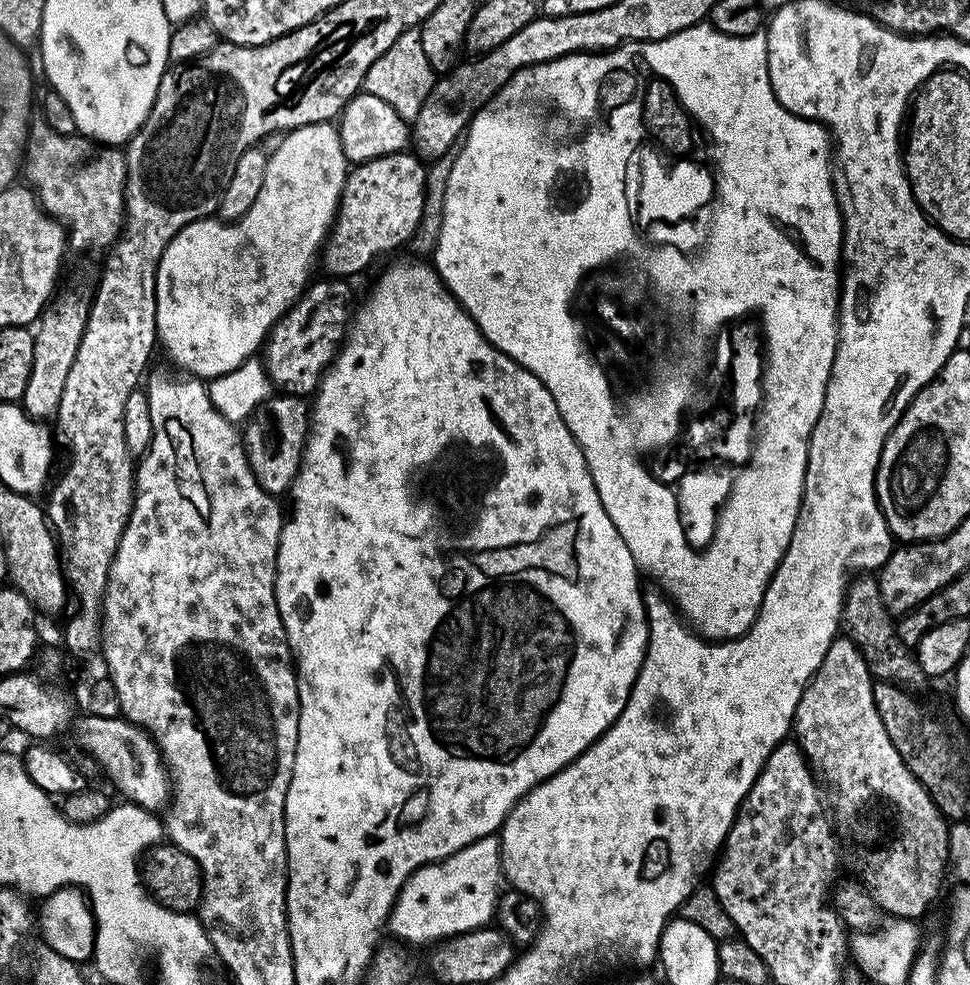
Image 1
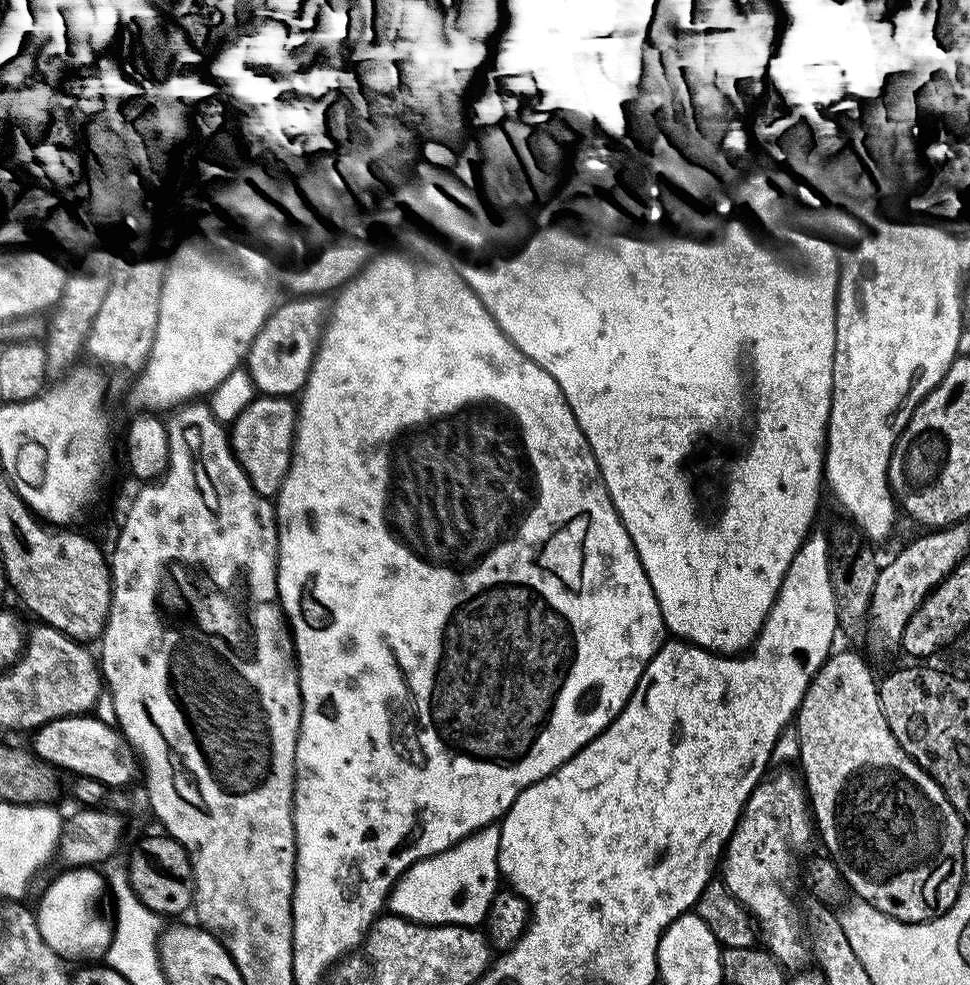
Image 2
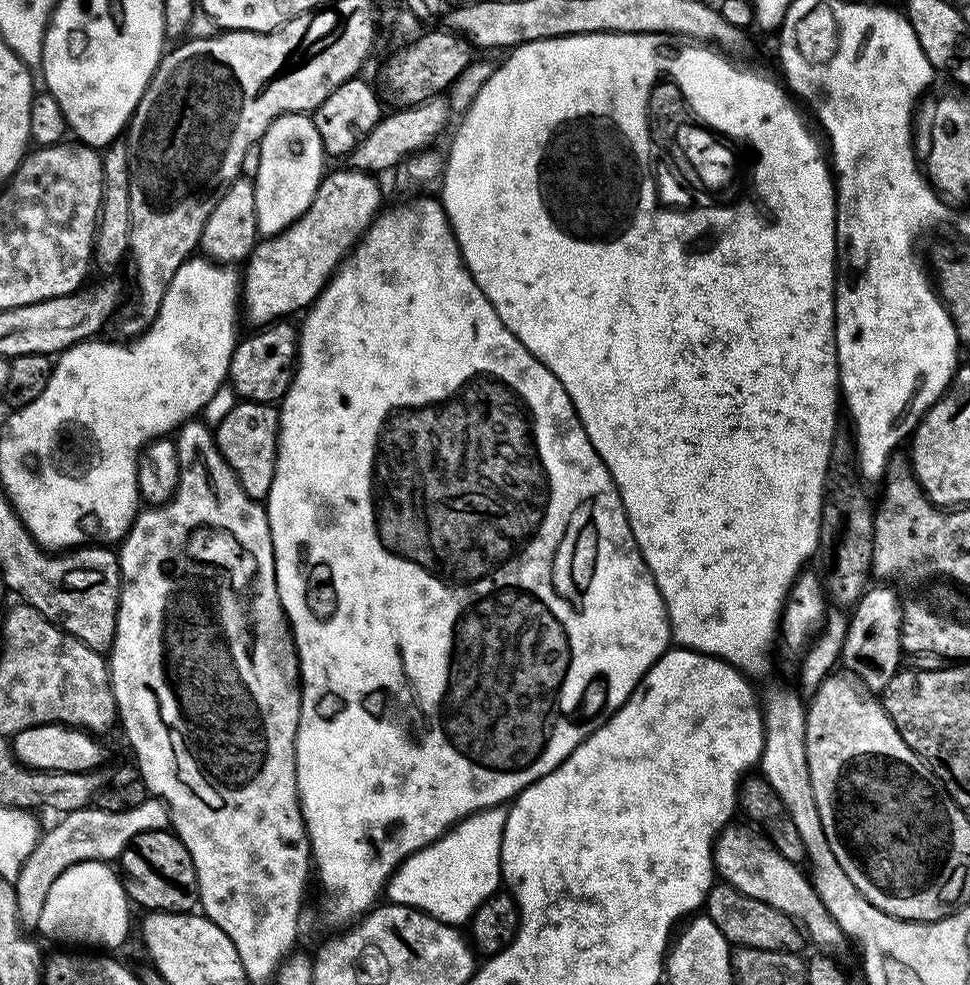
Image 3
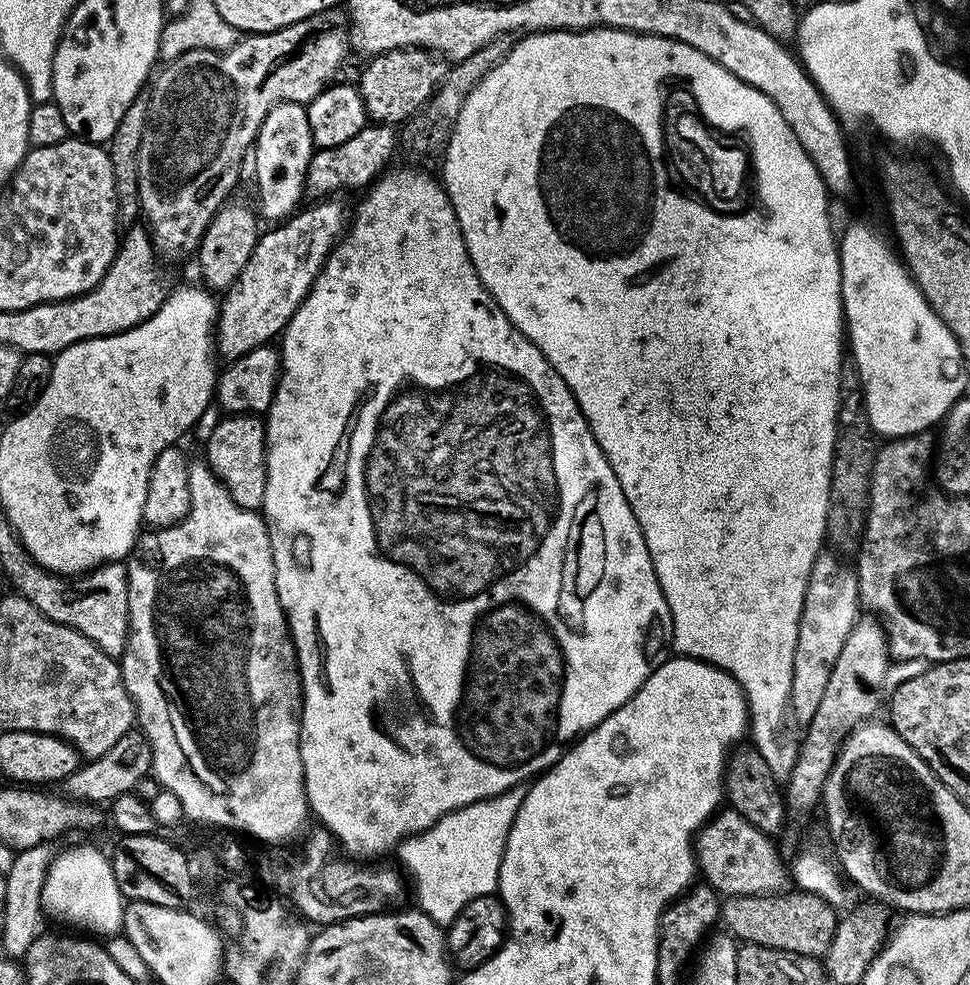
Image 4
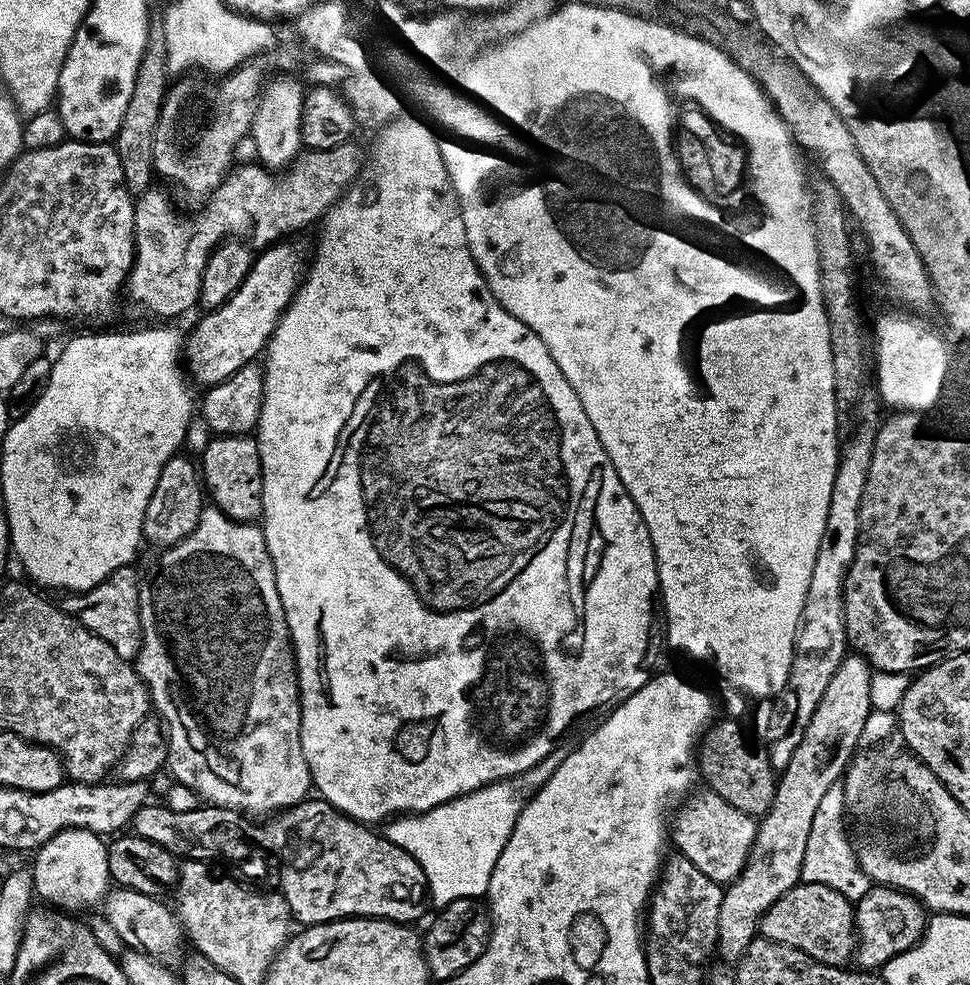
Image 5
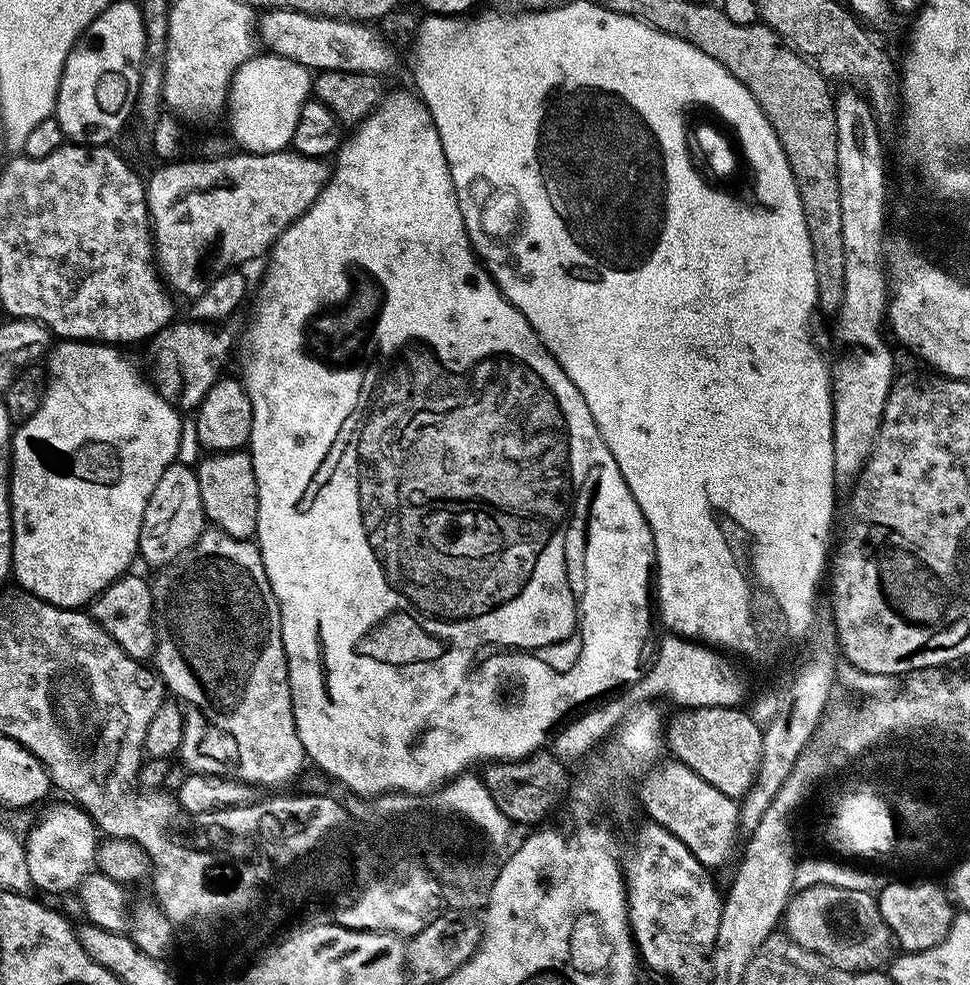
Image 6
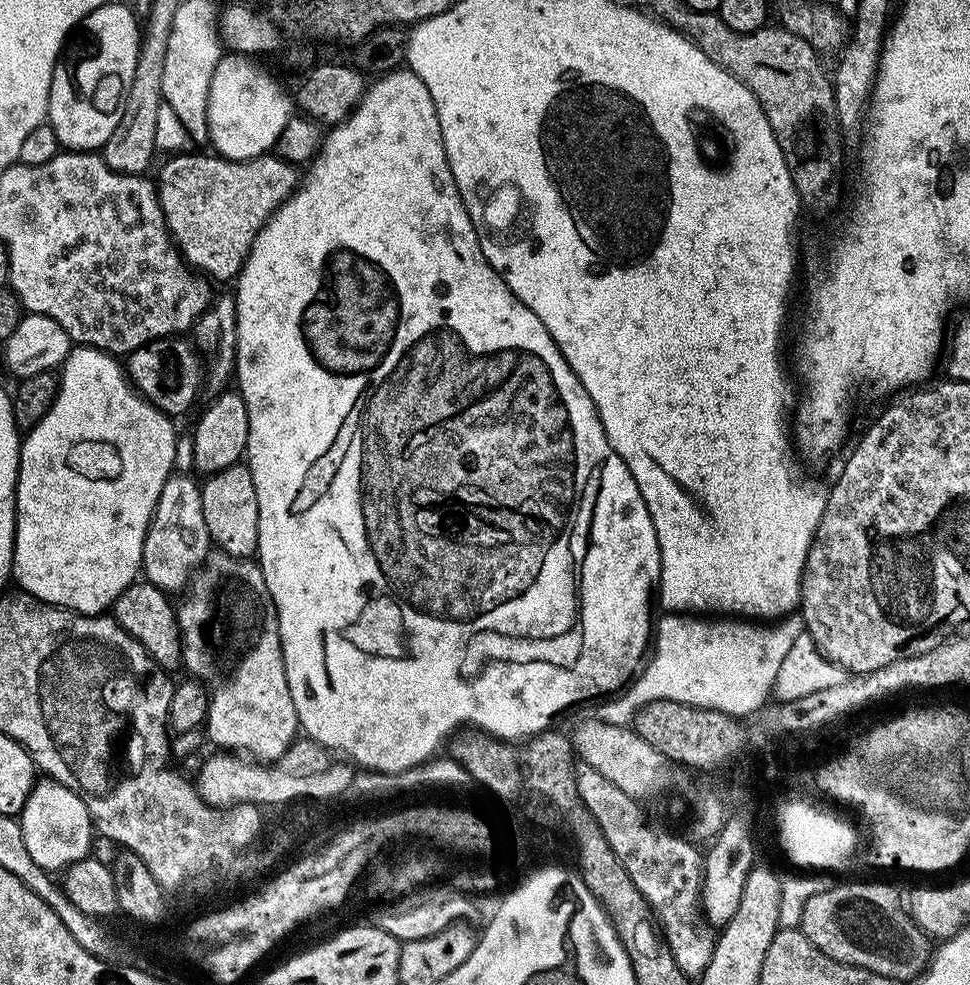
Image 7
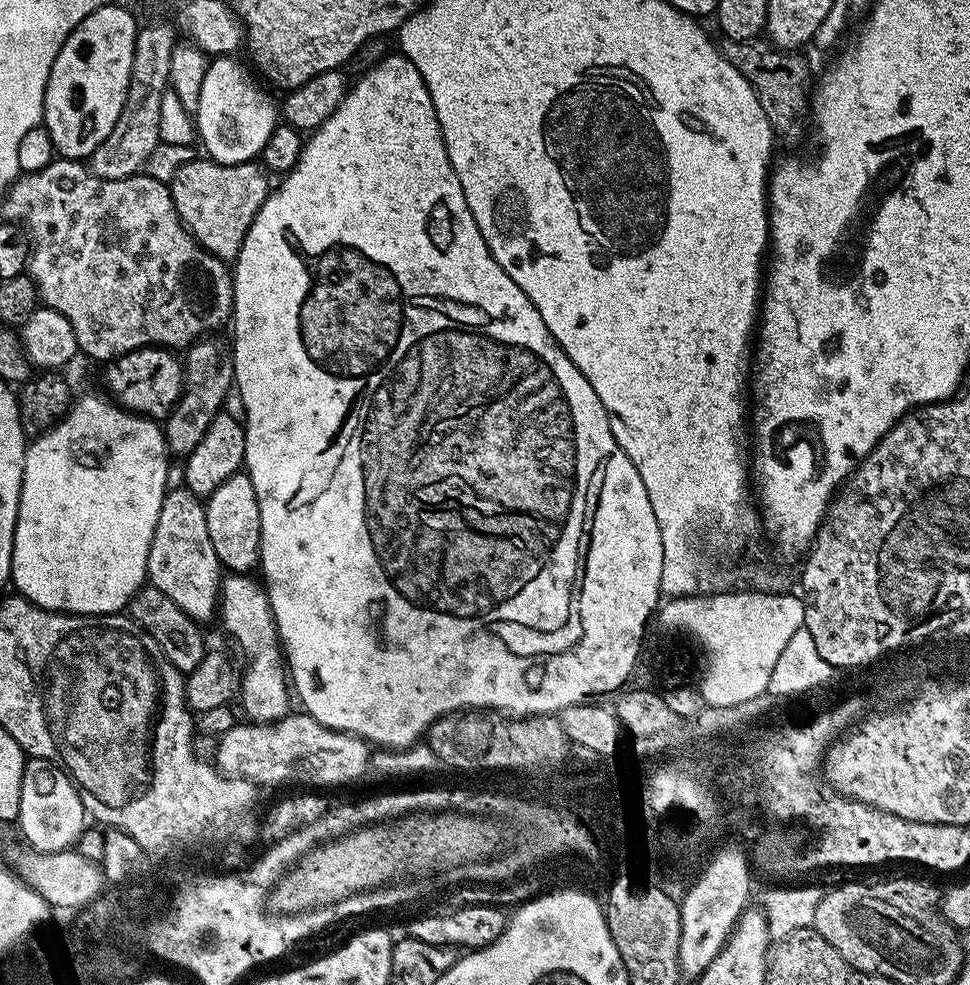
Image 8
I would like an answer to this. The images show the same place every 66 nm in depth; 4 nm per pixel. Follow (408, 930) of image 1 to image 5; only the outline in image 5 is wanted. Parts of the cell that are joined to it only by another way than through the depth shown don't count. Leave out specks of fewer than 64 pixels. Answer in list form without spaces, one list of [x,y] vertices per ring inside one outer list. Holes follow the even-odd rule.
[[[558,744],[542,762],[530,766],[522,774],[502,780],[494,784],[487,784],[485,788],[475,788],[473,792],[467,792],[465,796],[454,798],[445,804],[434,806],[428,812],[415,814],[401,814],[387,821],[382,835],[391,843],[396,843],[402,850],[408,851],[413,858],[422,866],[427,880],[426,892],[430,900],[439,906],[453,904],[456,900],[467,900],[469,898],[480,898],[487,893],[490,886],[490,878],[494,874],[494,866],[510,838],[510,834],[516,829],[516,820],[520,816],[525,804],[532,799],[532,795],[544,785],[562,766],[569,754],[569,747]]]

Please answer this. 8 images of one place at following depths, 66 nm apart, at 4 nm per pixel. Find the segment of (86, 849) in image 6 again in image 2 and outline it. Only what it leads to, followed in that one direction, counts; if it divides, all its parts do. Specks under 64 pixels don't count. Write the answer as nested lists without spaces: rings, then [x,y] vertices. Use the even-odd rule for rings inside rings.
[[[69,867],[61,876],[56,876],[48,884],[48,889],[44,892],[44,897],[40,900],[40,905],[34,908],[36,925],[50,950],[60,956],[61,961],[73,962],[72,960],[84,960],[80,962],[96,962],[99,958],[107,957],[108,948],[112,945],[112,934],[114,931],[113,921],[104,913],[104,908],[100,903],[106,896],[106,880],[103,875],[96,873],[95,867]]]

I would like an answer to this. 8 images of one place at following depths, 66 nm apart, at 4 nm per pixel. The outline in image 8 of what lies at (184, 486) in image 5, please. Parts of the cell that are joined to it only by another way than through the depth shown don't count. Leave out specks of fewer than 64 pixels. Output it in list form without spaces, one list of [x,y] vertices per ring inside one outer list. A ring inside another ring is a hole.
[[[185,487],[165,493],[147,555],[146,578],[151,587],[173,599],[197,623],[204,624],[215,617],[222,583],[222,565],[210,541],[204,504]]]

